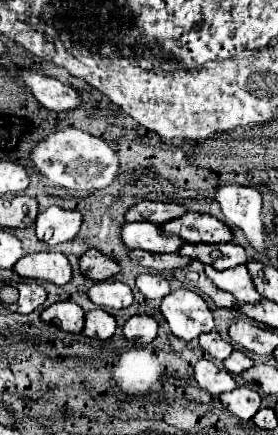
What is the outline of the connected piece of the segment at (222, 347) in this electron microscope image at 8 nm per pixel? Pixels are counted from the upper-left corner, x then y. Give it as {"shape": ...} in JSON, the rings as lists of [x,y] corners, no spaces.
{"shape":[[[209,332],[209,334],[201,334],[199,336],[199,346],[203,350],[207,350],[213,358],[217,360],[225,360],[231,352],[233,352],[233,346],[229,342],[225,342],[217,332]]]}

